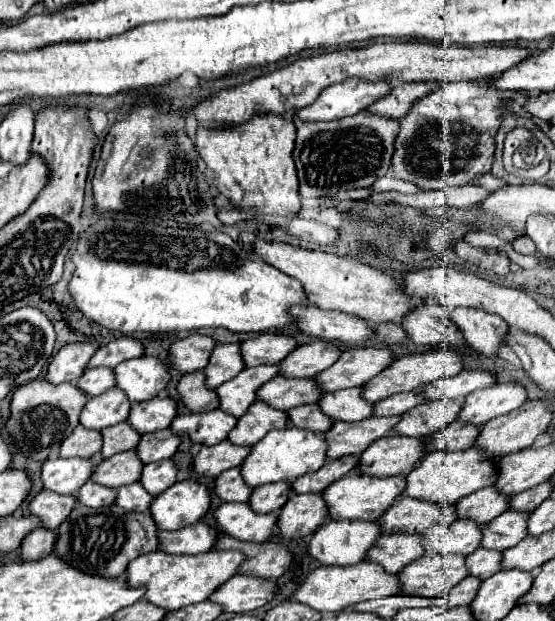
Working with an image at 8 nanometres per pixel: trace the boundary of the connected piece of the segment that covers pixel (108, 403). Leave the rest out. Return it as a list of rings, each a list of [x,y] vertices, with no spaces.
[[[112,387],[106,393],[88,399],[86,407],[80,413],[80,425],[86,429],[94,429],[94,431],[102,431],[104,427],[116,425],[126,421],[130,411],[130,401],[126,399],[126,395]]]

